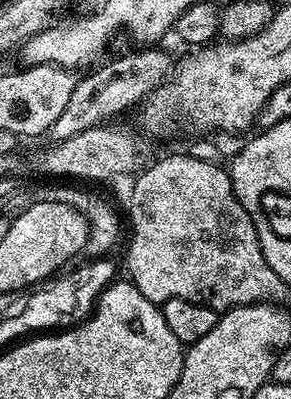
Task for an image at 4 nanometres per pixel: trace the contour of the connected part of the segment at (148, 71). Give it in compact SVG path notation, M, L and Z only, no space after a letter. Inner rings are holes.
M134 48L134 49L138 49L138 50L132 51L131 54L122 54L119 56L119 58L112 59L111 62L107 64L107 66L99 65L97 68L94 68L94 69L99 68L99 70L91 69L89 72L86 72L86 73L91 72L91 74L86 74L83 76L83 78L81 75L81 77L79 77L77 81L75 81L74 87L72 88L72 96L71 98L68 99L68 105L64 107L64 112L60 112L59 118L56 119L54 123L52 123L52 128L48 128L45 132L45 137L47 139L50 138L49 141L51 143L59 142L60 140L68 140L68 136L76 136L78 133L84 132L84 128L92 128L93 126L101 126L103 124L109 123L111 120L117 119L114 117L116 117L117 114L121 112L121 110L126 110L129 108L129 106L134 106L137 104L137 102L144 101L145 98L147 101L147 99L149 99L151 95L153 95L154 91L157 90L158 87L161 86L163 82L167 81L167 79L171 77L172 62L170 66L169 56L166 55L164 51L158 50L162 48Z

